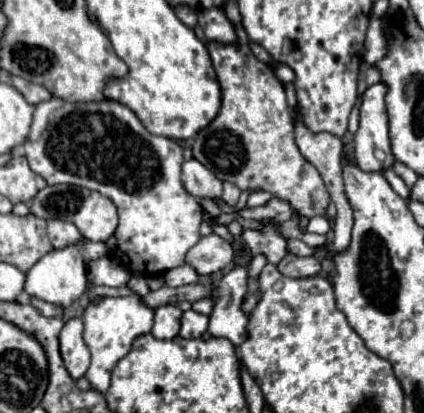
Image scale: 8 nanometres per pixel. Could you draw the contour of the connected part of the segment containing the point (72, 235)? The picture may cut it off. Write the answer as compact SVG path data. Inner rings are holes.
M49 220L47 222L47 236L53 244L53 248L65 248L69 244L77 244L81 234L75 224L69 224L65 220Z

